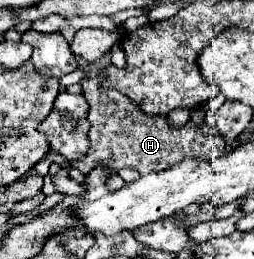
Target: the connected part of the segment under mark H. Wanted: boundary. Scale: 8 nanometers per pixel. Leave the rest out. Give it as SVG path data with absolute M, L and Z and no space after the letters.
M81 64L81 68L87 72L87 78L81 82L81 86L83 86L83 96L89 102L91 148L81 160L71 164L79 168L83 174L89 174L97 162L107 164L109 170L115 174L121 168L135 168L141 174L149 174L149 172L165 170L185 158L213 160L223 154L225 140L217 132L215 126L207 122L199 126L193 120L189 120L185 126L179 126L179 128L169 126L167 116L149 116L141 112L141 108L137 108L137 104L133 104L133 100L129 100L121 92L105 94L105 90L101 90L101 78L99 78L101 70L95 64L91 66Z

